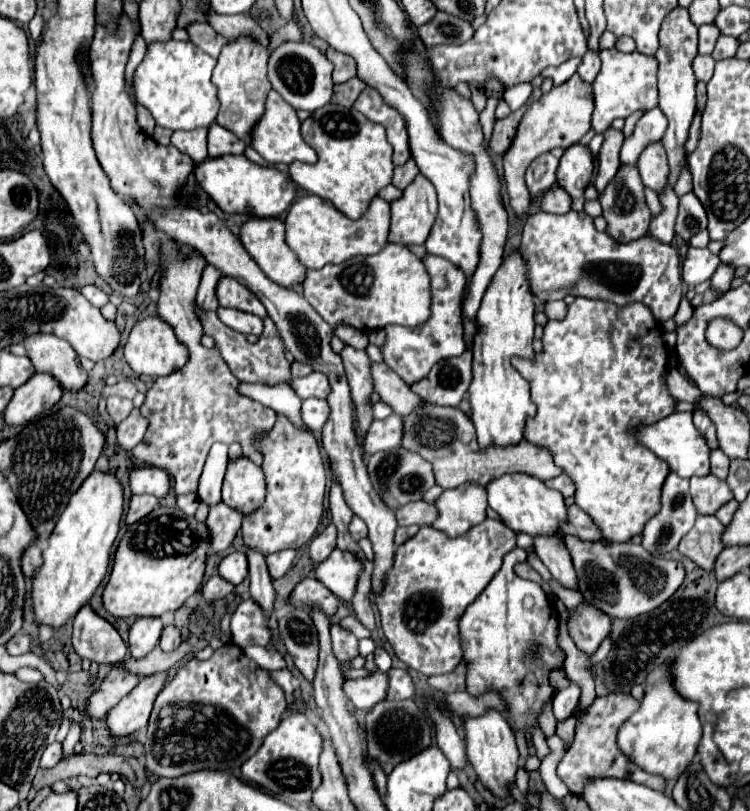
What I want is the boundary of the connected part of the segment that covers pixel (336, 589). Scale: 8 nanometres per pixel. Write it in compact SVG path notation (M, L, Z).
M335 548L323 562L315 566L315 578L331 590L341 602L349 602L355 594L355 580L359 578L359 560L351 556L351 552L343 552Z

